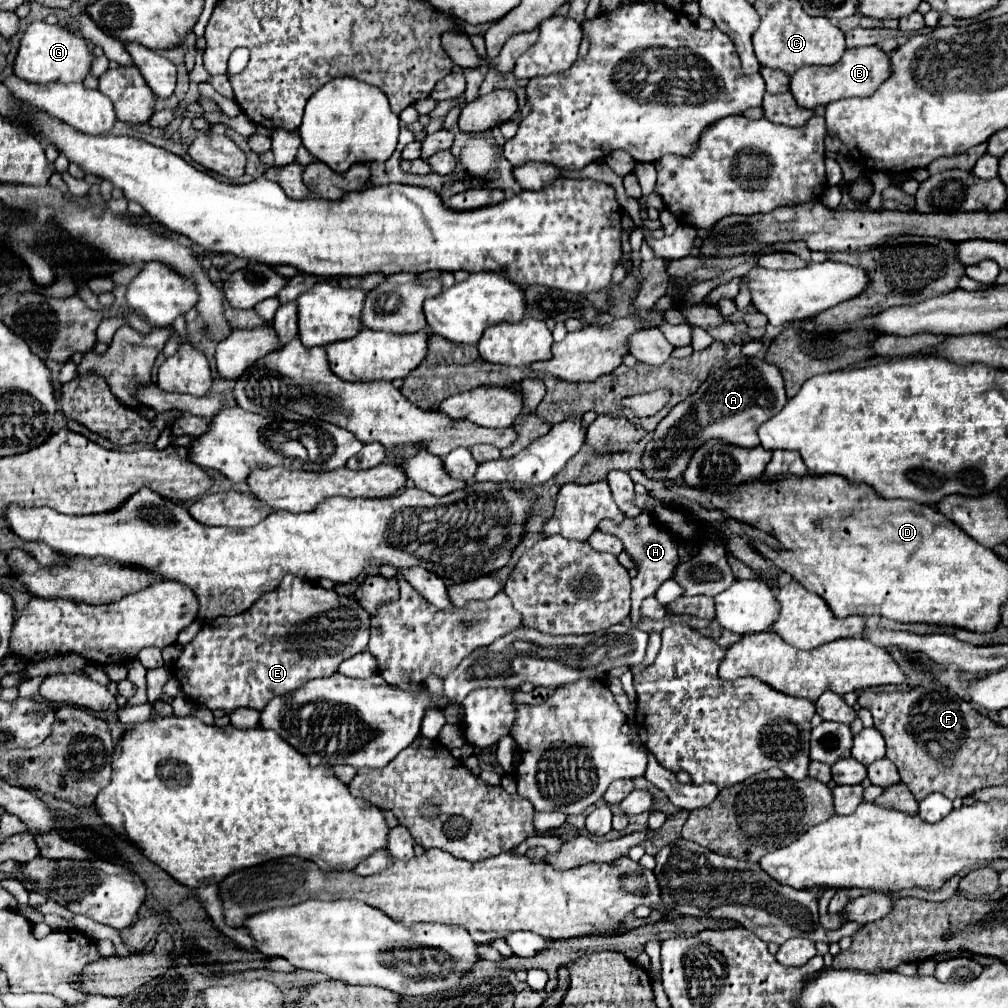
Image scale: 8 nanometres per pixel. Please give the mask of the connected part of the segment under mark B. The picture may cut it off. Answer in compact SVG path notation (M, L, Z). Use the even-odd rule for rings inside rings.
M876 46L848 48L844 56L834 66L806 66L790 76L790 92L800 108L826 106L828 102L836 102L852 96L870 96L876 88L890 76L888 54Z

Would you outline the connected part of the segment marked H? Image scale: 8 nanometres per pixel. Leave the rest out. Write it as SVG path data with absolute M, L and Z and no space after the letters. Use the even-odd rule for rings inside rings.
M642 512L640 516L636 516L632 520L624 518L622 524L616 524L616 522L608 520L608 518L598 524L598 530L608 532L612 536L618 536L622 540L624 552L628 552L628 556L634 560L634 564L638 568L638 576L632 580L632 612L630 612L632 624L636 624L638 618L640 618L640 604L642 604L642 600L646 596L656 594L656 590L660 588L660 584L666 582L672 576L676 564L680 562L676 540L668 532L662 532L660 528L656 528L656 524L654 524L652 518L648 522L648 518L650 516L646 512Z

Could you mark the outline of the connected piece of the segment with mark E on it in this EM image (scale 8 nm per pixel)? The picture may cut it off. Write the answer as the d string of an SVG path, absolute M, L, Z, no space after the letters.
M286 574L278 588L266 592L246 612L230 618L220 616L202 626L196 638L182 648L182 654L174 664L174 678L190 700L210 710L224 710L226 714L232 714L236 708L262 710L268 700L276 696L288 696L310 680L332 676L342 660L366 650L368 636L370 614L364 612L354 598L340 596L334 590L324 590L320 586L316 588L308 580Z

